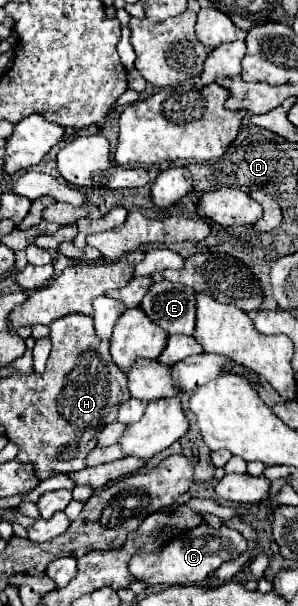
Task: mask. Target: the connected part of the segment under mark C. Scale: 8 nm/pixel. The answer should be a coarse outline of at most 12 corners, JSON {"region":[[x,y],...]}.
{"region":[[201,525],[129,571],[147,585],[201,583],[247,551],[227,525]]}

